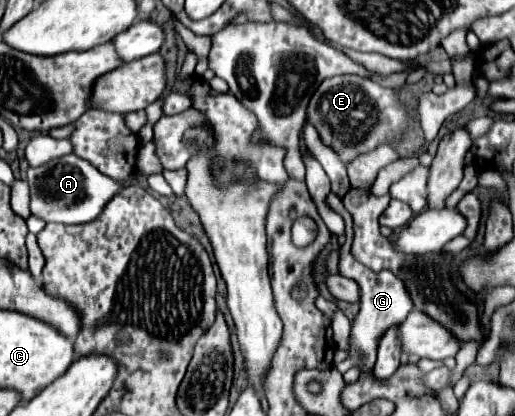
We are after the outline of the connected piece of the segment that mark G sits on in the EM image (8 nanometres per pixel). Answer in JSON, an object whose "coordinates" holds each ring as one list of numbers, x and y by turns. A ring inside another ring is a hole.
{"coordinates":[[330,192,327,199,327,204,335,212,340,214,345,222,346,241,341,250,339,250,339,274,353,278,359,288,361,288,361,310,355,316,353,324,351,324,351,336,349,336,349,348,347,348,347,358,337,364,339,372,347,372,349,368,357,366,361,372,371,372,377,360,377,348,381,342,381,336,391,328,397,326,399,322,403,322,403,318,407,318,407,314,411,312,411,298,407,298,407,290,403,290,403,282,399,282,399,278,395,278,391,272,371,272,367,270,363,264,359,264,353,256,351,256,351,245,354,237,353,219,350,213,345,209,342,199,334,193]]}

